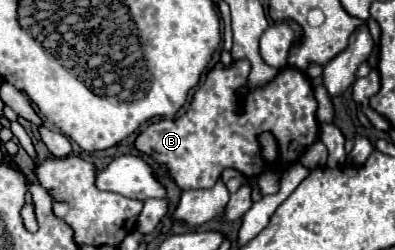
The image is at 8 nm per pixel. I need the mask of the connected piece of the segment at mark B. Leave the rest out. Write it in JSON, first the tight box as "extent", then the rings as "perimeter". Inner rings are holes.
{"extent":[134,60,320,190],"perimeter":[[[232,60],[230,66],[216,62],[208,70],[204,84],[194,92],[184,116],[162,118],[146,126],[136,136],[134,148],[164,166],[168,178],[172,178],[180,190],[212,188],[224,168],[234,168],[246,178],[258,178],[264,172],[284,174],[300,160],[300,154],[318,140],[320,122],[316,118],[318,104],[312,86],[302,70],[286,66],[266,86],[256,86],[250,88],[248,94],[242,94],[240,90],[248,86],[248,74],[248,60]],[[264,132],[270,132],[278,144],[278,158],[272,164],[262,158],[258,138]]]}

